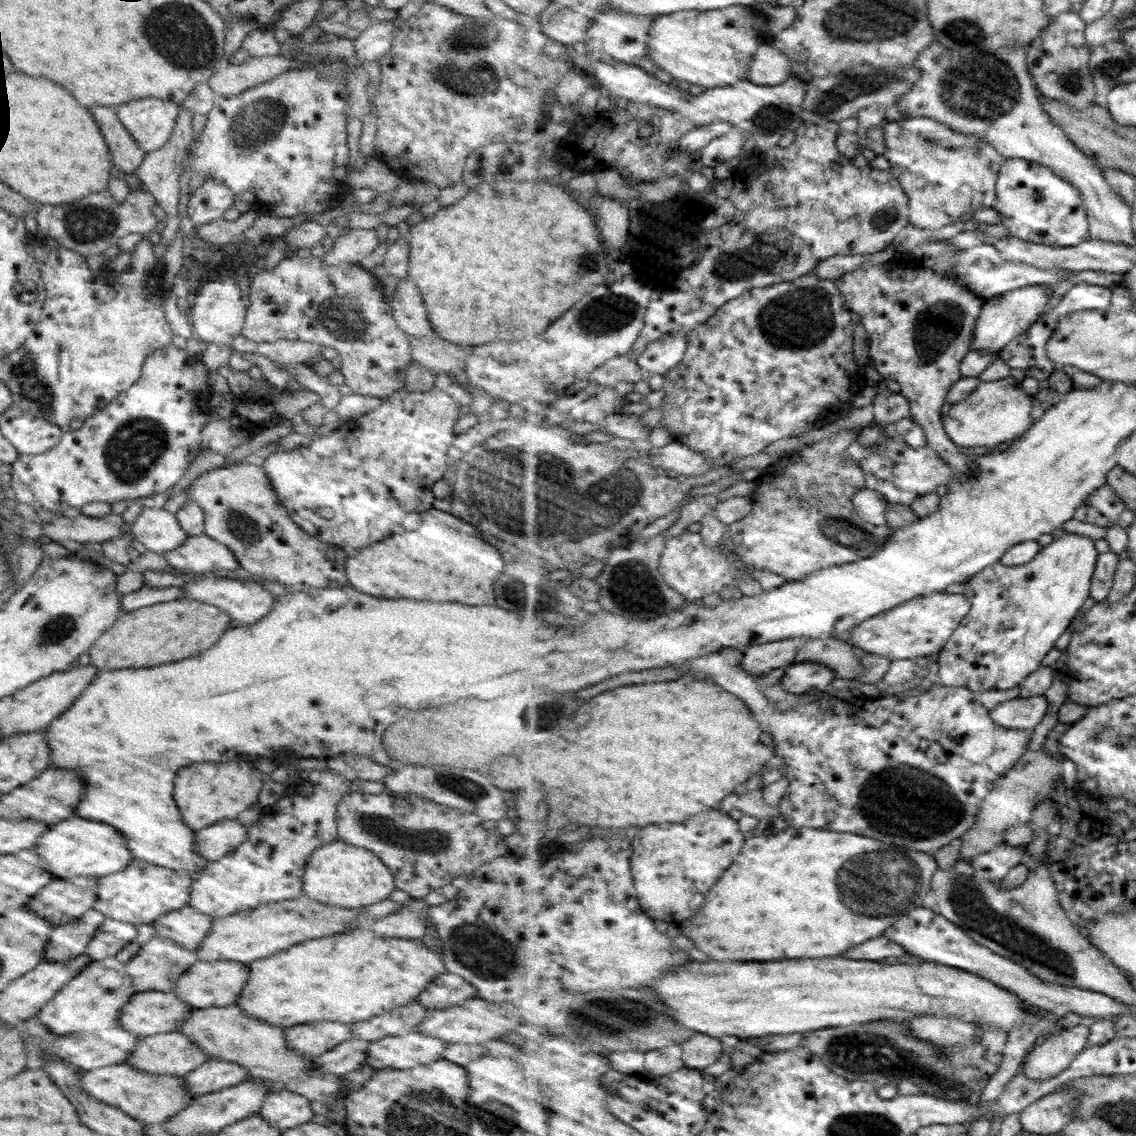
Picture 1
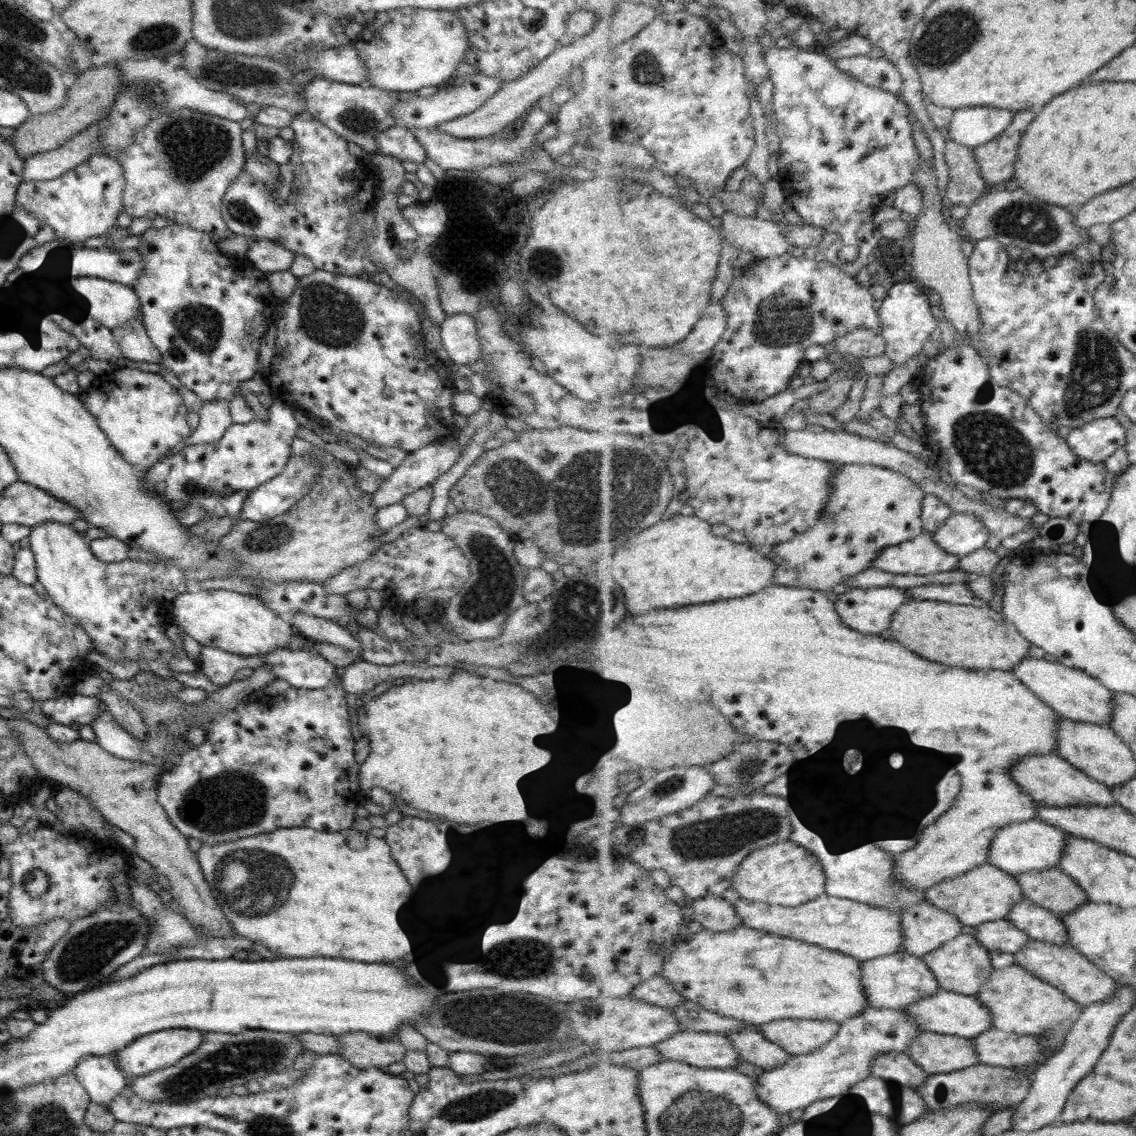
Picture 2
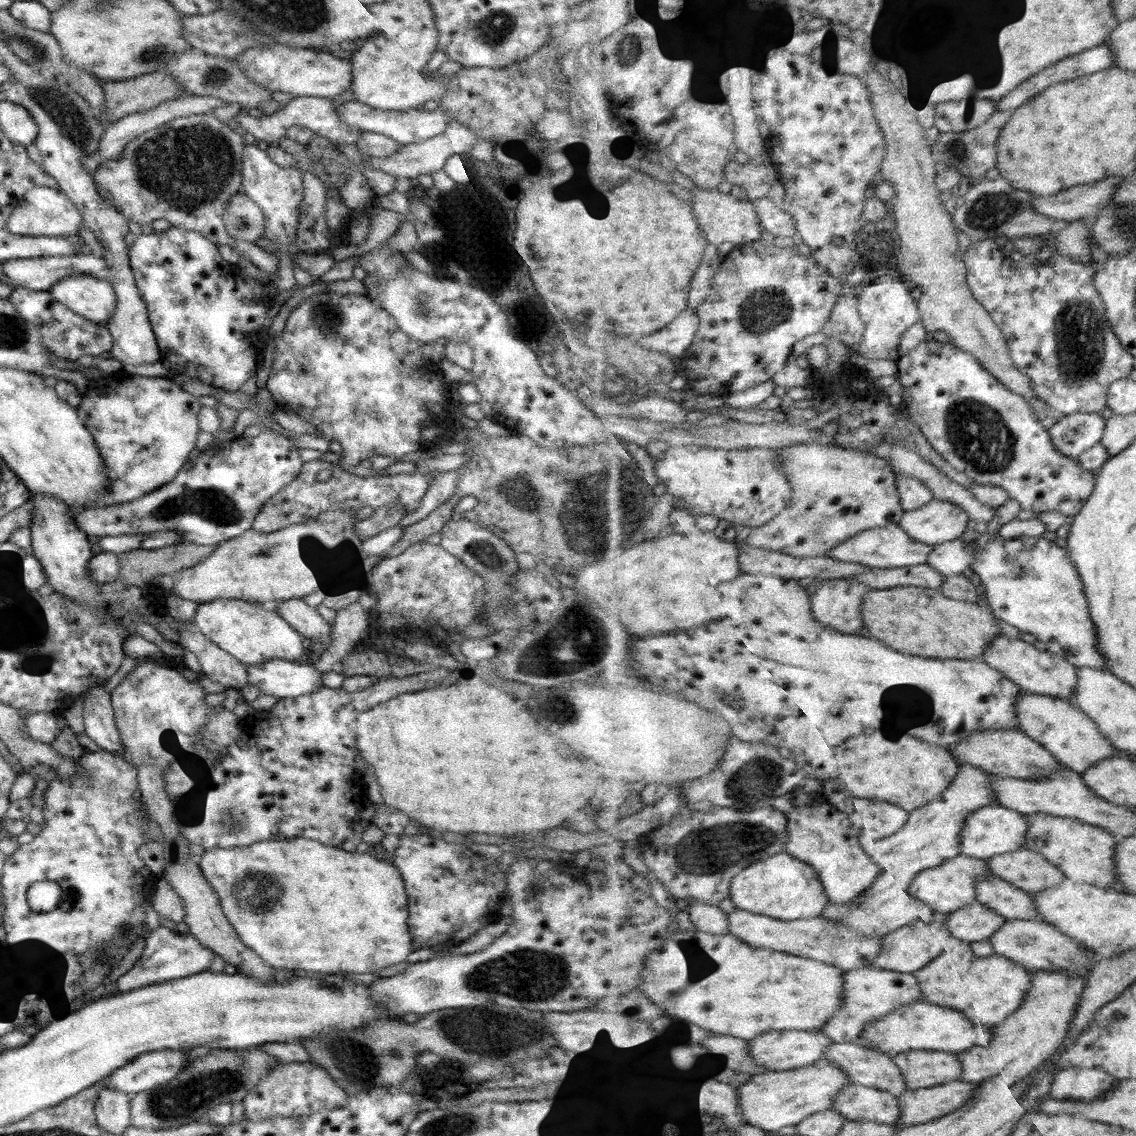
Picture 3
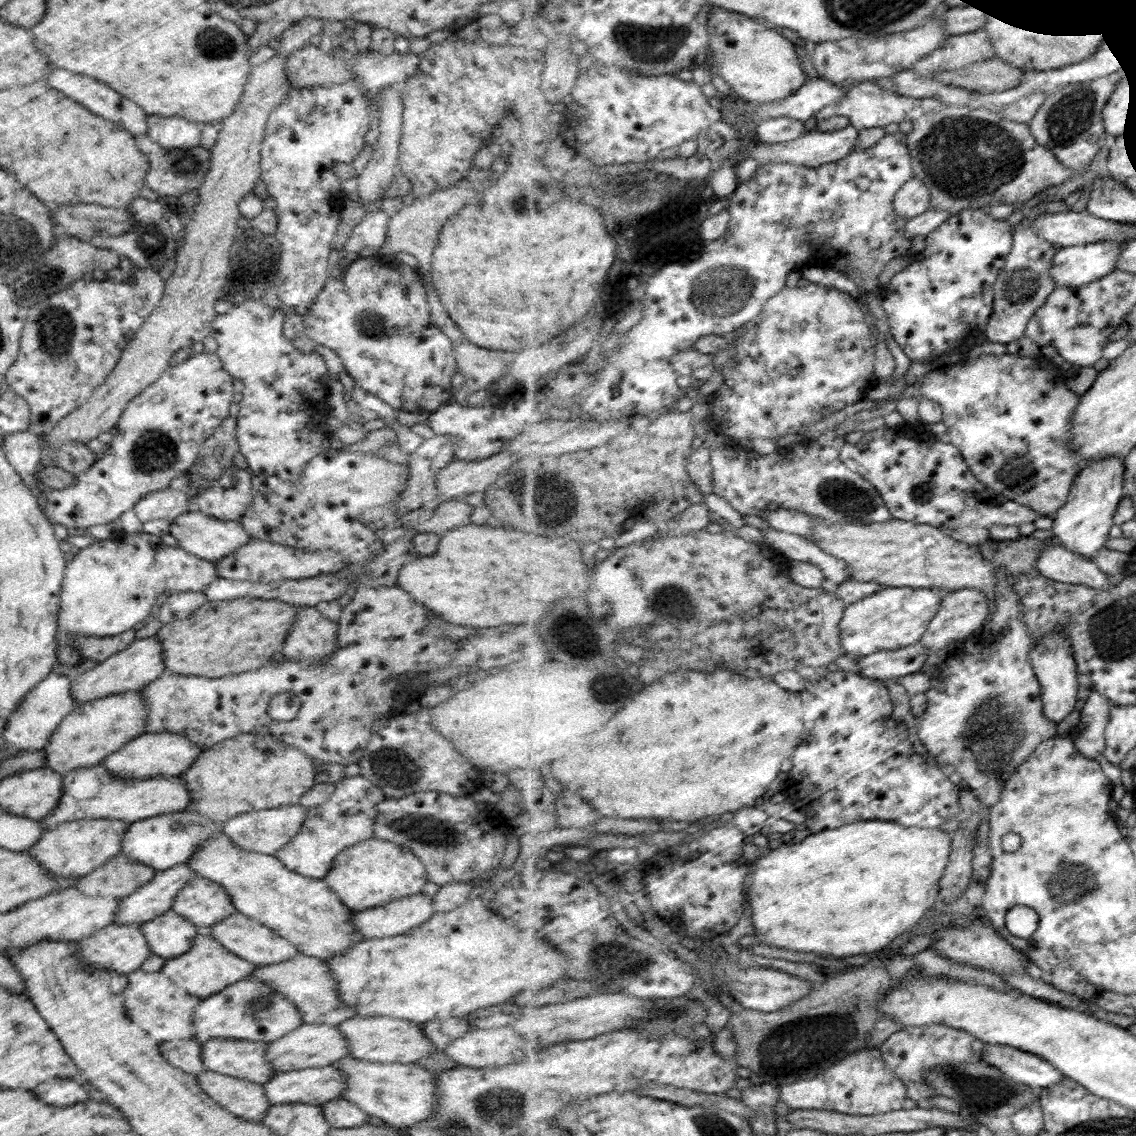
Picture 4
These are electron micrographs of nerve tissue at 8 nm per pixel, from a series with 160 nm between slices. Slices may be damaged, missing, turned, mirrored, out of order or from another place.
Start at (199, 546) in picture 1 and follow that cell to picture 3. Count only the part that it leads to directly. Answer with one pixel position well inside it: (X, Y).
(892, 547)

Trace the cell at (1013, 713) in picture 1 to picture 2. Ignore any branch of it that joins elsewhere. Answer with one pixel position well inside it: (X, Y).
(70, 710)

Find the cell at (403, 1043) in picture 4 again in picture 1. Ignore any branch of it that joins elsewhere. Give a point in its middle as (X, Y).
(312, 1039)

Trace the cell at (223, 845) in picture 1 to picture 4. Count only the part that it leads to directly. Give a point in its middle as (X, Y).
(265, 832)

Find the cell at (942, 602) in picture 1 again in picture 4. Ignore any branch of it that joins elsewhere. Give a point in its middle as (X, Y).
(893, 619)

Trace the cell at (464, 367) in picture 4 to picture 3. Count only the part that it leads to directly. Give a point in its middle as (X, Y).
(676, 339)

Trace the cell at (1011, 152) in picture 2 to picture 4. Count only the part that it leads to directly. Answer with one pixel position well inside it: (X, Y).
(170, 172)

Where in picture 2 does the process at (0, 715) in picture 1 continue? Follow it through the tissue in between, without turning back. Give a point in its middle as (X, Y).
(1075, 694)

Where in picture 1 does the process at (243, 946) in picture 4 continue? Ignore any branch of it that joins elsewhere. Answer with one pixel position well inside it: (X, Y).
(182, 926)

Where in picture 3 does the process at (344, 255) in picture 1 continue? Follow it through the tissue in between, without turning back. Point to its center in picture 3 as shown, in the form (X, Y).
(722, 217)

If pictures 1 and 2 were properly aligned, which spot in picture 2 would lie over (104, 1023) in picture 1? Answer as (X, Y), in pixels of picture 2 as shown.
(1031, 1023)

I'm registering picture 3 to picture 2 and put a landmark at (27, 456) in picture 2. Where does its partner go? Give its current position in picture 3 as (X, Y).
(35, 469)

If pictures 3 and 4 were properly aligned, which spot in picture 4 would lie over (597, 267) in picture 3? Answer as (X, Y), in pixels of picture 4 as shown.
(530, 280)

